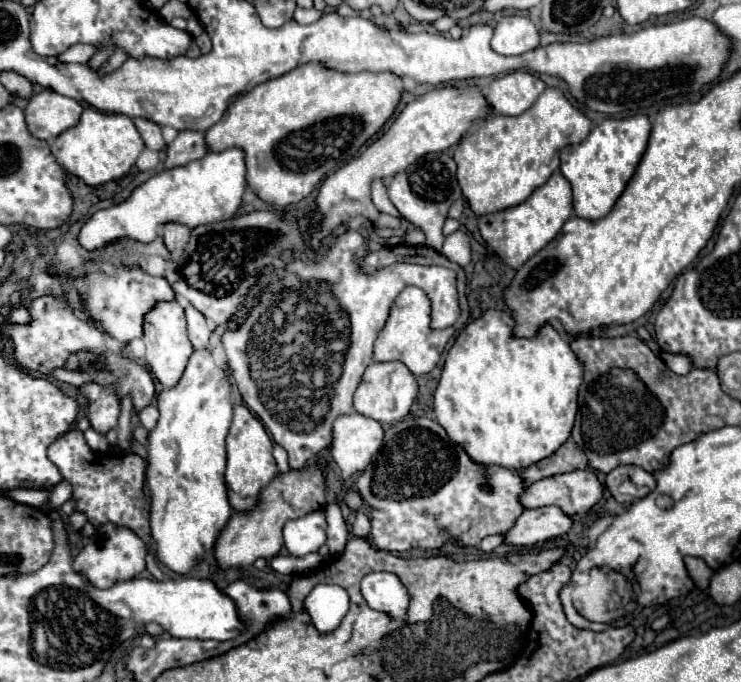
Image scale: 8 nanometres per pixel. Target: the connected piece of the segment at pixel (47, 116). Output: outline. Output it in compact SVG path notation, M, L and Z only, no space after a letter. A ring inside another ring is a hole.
M42 90L34 94L26 106L26 122L30 134L40 140L56 138L60 132L78 124L82 104L74 98Z

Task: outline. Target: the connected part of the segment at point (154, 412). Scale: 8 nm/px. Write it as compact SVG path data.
M146 406L138 412L138 418L140 418L140 424L146 428L146 430L152 430L158 422L158 408L156 406Z

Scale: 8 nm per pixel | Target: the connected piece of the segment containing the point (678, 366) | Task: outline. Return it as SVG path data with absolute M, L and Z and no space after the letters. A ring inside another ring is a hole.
M660 352L660 358L666 362L666 366L676 372L676 374L686 374L686 354L670 354L670 352Z

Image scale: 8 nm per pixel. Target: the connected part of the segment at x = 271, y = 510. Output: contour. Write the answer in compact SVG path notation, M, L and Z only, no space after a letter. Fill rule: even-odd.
M302 468L278 474L258 496L256 508L248 512L234 512L228 526L214 544L214 558L220 568L252 566L256 558L274 558L282 548L282 526L290 518L302 518L314 510L324 508L326 482L320 468Z

